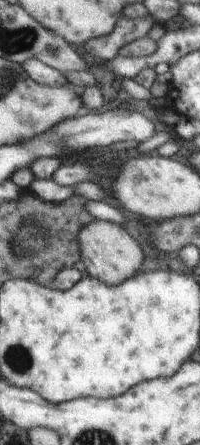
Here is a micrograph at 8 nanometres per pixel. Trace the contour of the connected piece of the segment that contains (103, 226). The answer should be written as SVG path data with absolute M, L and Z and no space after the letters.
M96 219L85 227L82 226L78 234L81 257L90 277L98 279L108 286L121 285L126 279L138 274L144 262L142 248L124 227Z

